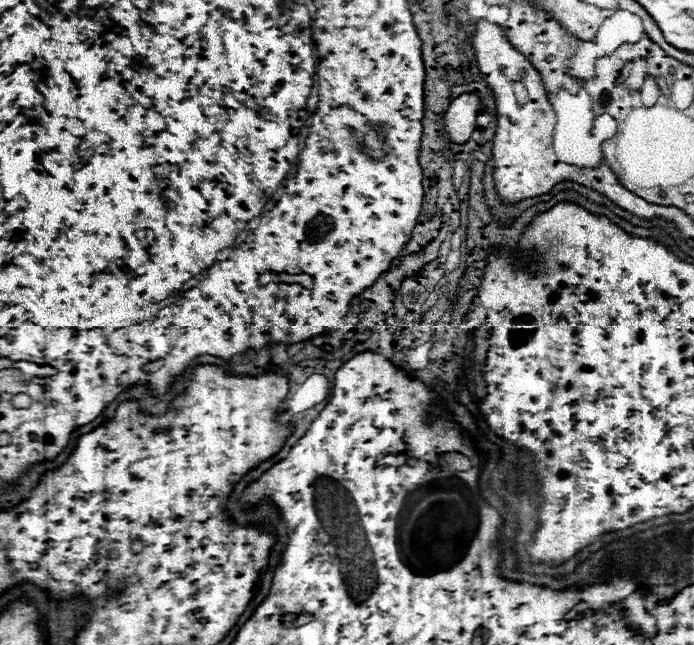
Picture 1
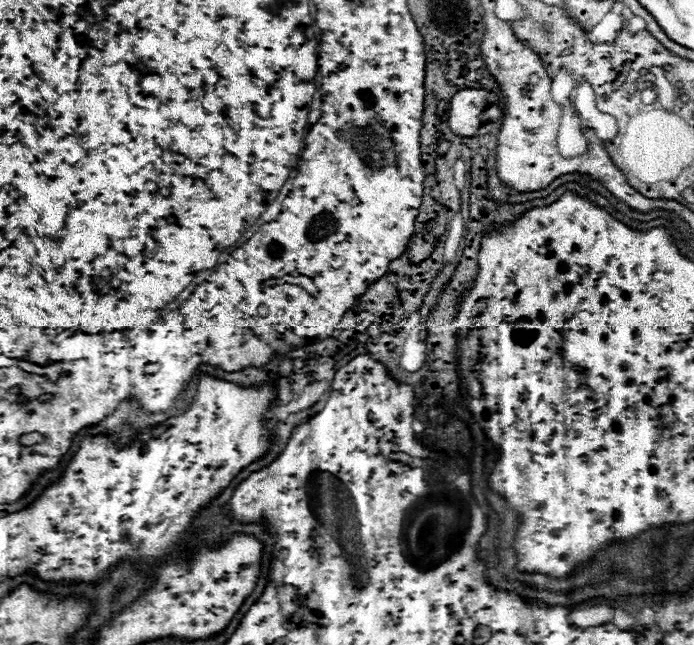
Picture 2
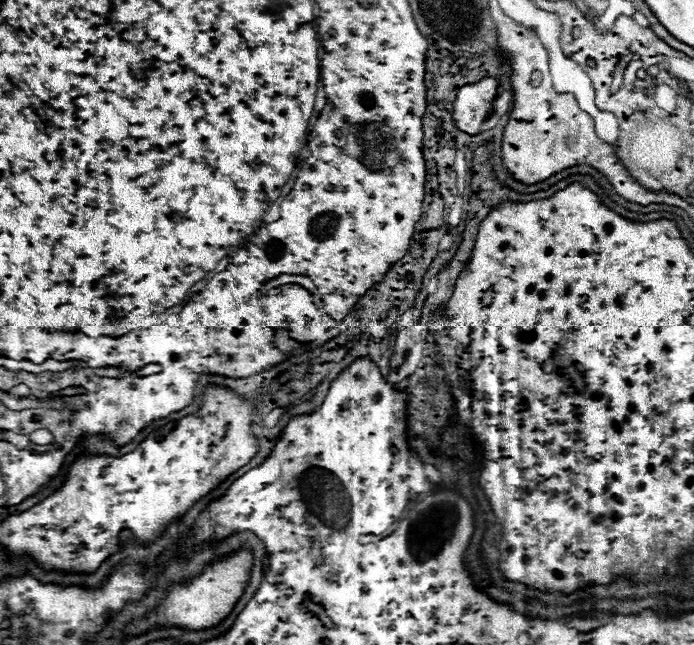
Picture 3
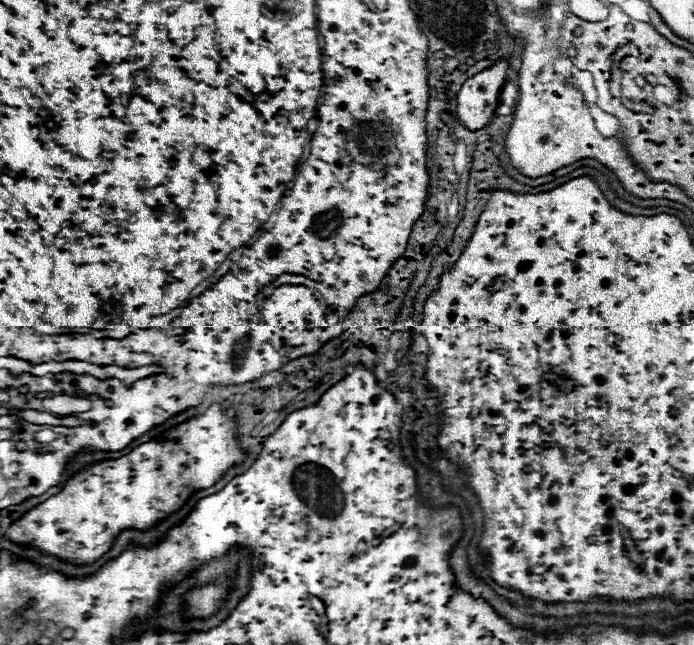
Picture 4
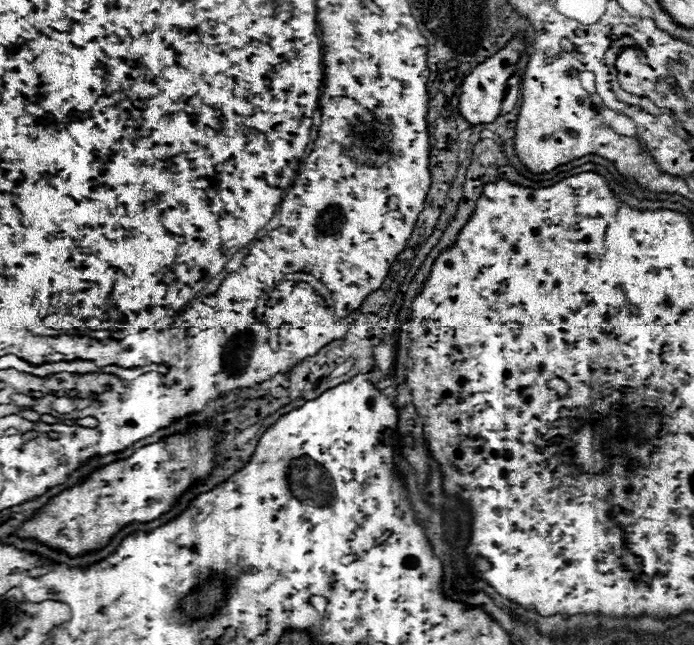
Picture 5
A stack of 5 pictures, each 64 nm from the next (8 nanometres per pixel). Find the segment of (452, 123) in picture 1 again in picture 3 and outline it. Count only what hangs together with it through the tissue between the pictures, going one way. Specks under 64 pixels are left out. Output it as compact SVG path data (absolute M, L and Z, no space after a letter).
M484 78L476 84L466 84L458 90L454 108L452 108L452 120L458 130L466 134L478 134L482 122L488 120L488 112L494 102L498 82L494 78Z

